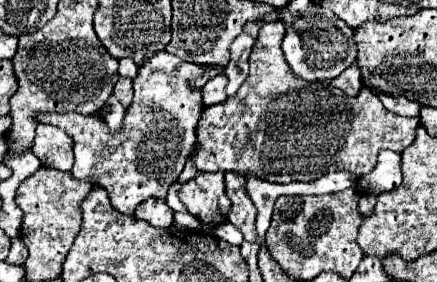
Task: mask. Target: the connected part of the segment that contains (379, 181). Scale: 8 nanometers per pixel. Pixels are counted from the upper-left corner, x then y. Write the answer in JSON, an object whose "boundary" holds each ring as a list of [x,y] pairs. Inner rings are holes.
{"boundary":[[[382,151],[378,155],[378,165],[374,167],[374,171],[364,175],[364,177],[360,177],[356,189],[362,195],[380,195],[384,191],[400,187],[400,183],[402,183],[400,153]]]}

